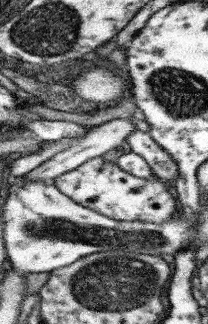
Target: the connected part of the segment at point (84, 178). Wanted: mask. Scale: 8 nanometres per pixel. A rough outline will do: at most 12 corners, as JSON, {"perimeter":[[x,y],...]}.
{"perimeter":[[102,156],[52,184],[112,220],[162,224],[176,213],[167,182]]}

